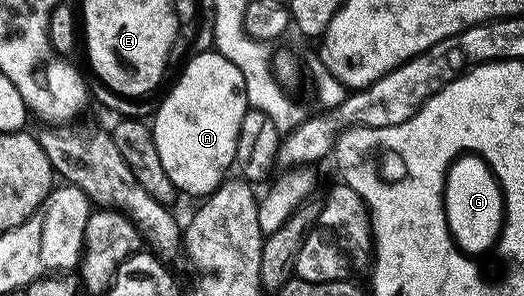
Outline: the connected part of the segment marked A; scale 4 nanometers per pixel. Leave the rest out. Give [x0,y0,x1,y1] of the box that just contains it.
[152,49,248,197]

